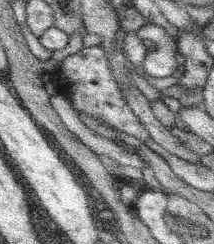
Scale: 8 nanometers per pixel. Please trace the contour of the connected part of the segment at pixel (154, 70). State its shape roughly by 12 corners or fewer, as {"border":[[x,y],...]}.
{"border":[[144,25],[141,40],[151,40],[144,70],[153,78],[171,77],[179,68],[178,41],[165,28]]}

